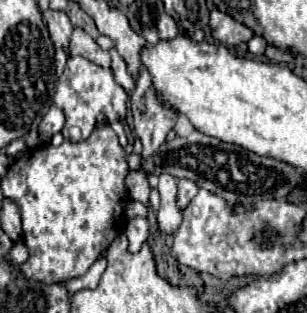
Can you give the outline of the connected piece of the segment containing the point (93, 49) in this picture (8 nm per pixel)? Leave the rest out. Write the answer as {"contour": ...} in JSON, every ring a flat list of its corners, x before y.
{"contour":[[74,29,72,39,70,39,70,55,80,55,86,57,88,61,110,69,110,53,104,51,90,35,86,35,82,29]]}

